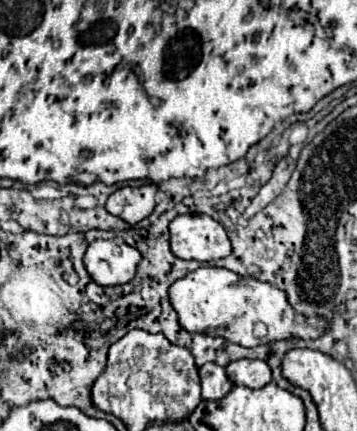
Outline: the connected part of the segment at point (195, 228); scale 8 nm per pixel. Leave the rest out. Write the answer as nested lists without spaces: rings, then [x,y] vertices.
[[[184,214],[170,222],[170,248],[182,260],[218,260],[232,252],[226,230],[206,214]]]

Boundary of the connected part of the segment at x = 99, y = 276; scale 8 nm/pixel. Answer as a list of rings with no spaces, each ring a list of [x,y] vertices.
[[[94,240],[84,254],[84,266],[100,286],[116,286],[134,278],[140,258],[142,254],[122,240]]]

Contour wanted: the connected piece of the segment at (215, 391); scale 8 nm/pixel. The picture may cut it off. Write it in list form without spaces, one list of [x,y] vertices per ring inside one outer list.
[[[208,362],[200,368],[200,380],[204,400],[220,400],[232,390],[232,382],[228,380],[224,368],[214,362]]]

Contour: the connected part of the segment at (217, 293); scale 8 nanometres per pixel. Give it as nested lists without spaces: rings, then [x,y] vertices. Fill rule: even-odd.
[[[202,266],[194,272],[188,272],[184,278],[176,280],[170,290],[168,298],[172,308],[178,314],[180,326],[186,332],[200,332],[226,338],[228,342],[240,346],[258,346],[268,344],[274,340],[298,336],[298,338],[318,338],[326,330],[326,322],[320,316],[306,318],[304,324],[294,322],[294,310],[286,300],[286,294],[272,284],[258,282],[254,278],[238,276],[226,268],[210,268]],[[254,322],[264,322],[268,334],[264,338],[254,336]]]

